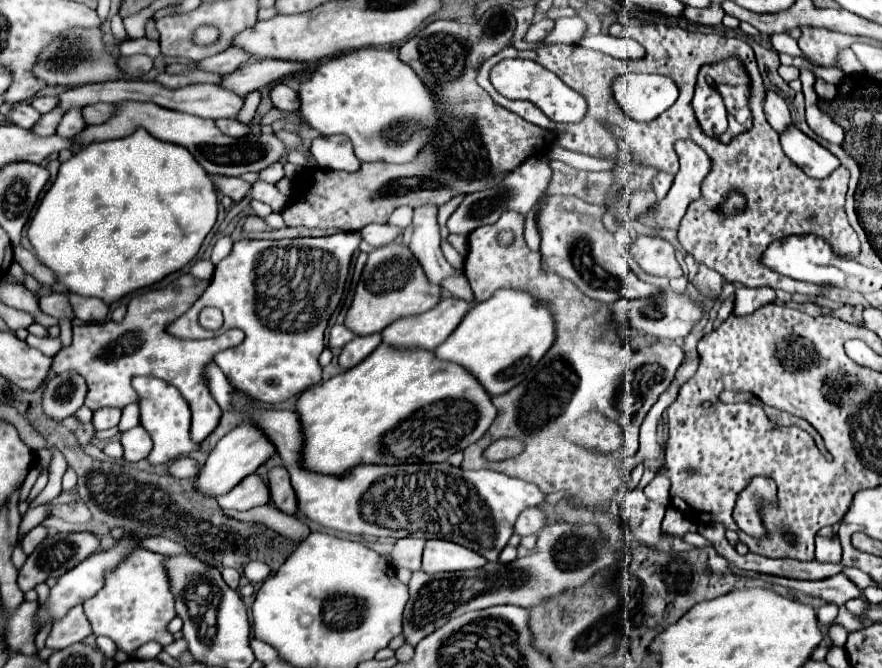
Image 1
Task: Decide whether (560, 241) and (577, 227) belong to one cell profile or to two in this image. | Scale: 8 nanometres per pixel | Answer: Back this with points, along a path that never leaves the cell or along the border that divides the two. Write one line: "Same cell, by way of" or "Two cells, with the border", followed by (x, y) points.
Same cell, by way of (570, 234)

